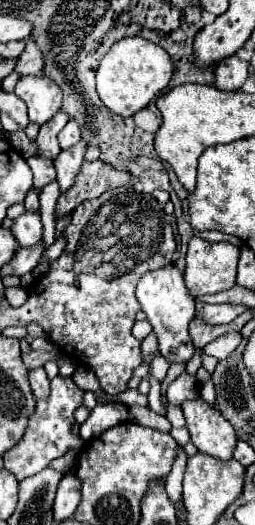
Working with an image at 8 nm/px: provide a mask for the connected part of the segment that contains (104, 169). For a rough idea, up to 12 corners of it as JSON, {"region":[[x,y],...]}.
{"region":[[83,160],[61,192],[57,220],[85,200],[133,186],[133,174],[103,160]]}

